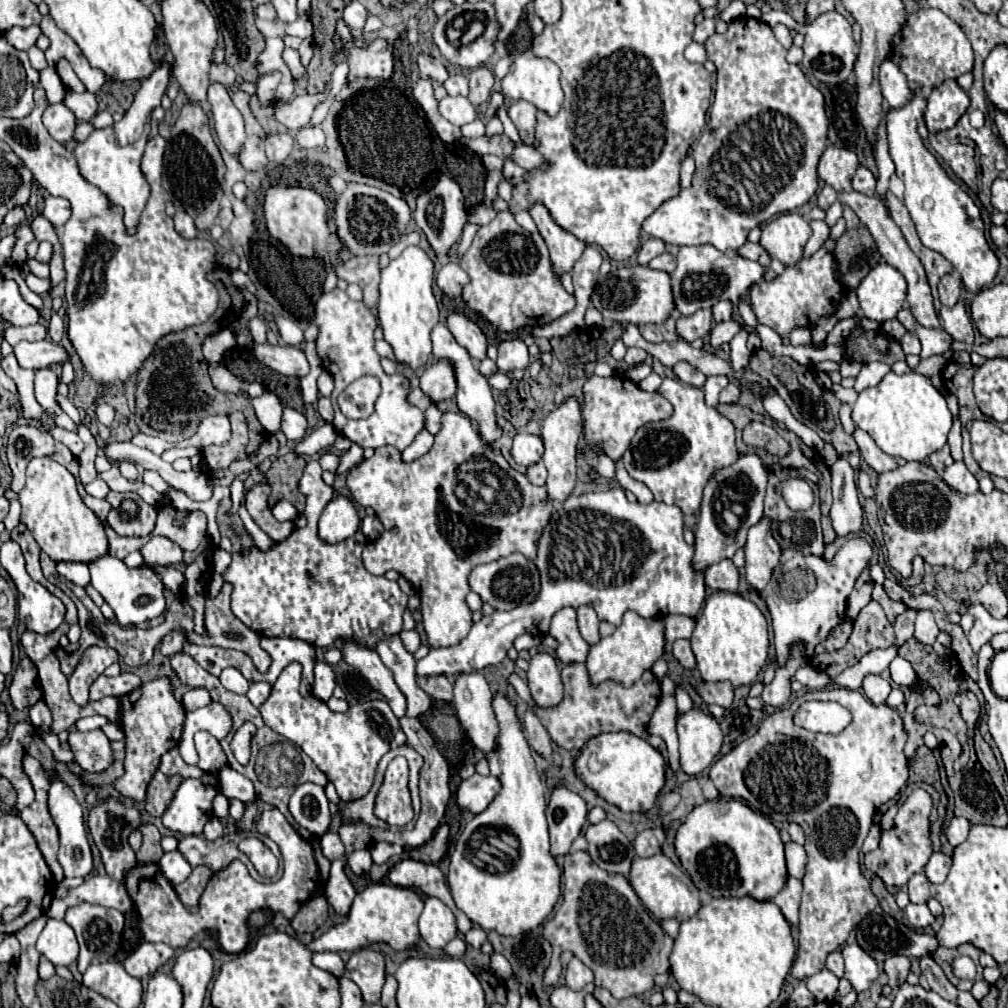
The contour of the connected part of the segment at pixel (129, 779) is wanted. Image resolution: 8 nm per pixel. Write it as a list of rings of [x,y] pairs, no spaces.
[[[157,678],[157,680],[143,684],[129,696],[121,698],[121,710],[123,710],[121,722],[123,722],[123,732],[125,732],[127,756],[125,756],[125,774],[115,784],[123,796],[129,796],[139,802],[139,800],[145,800],[149,780],[153,778],[161,756],[167,750],[175,748],[181,740],[185,708],[175,698],[169,678]]]

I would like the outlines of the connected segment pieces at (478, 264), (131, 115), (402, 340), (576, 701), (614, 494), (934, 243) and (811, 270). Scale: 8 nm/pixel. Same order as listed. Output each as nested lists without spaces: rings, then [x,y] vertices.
[[[499,212],[493,222],[479,228],[471,248],[463,254],[461,268],[471,278],[471,282],[463,288],[465,306],[481,314],[489,324],[493,324],[501,332],[515,332],[525,326],[545,326],[547,322],[553,322],[575,308],[575,296],[561,286],[561,280],[551,270],[549,250],[543,236],[539,232],[523,230],[515,222],[511,212]]]
[[[161,62],[153,70],[153,74],[141,82],[141,88],[135,94],[135,100],[131,104],[129,112],[125,112],[123,120],[115,122],[109,128],[93,130],[91,136],[85,142],[77,144],[73,150],[81,176],[89,184],[97,186],[113,206],[123,208],[123,224],[125,224],[127,234],[137,232],[141,212],[151,194],[151,186],[141,170],[141,156],[143,156],[143,148],[145,148],[149,132],[151,132],[151,124],[149,124],[151,112],[155,106],[161,104],[161,96],[165,94],[167,86],[169,86],[171,74],[173,74],[173,62]]]
[[[407,246],[399,258],[391,260],[385,270],[381,270],[379,284],[379,326],[383,328],[385,340],[391,344],[395,360],[399,364],[417,370],[427,364],[431,356],[429,332],[439,320],[437,300],[433,296],[433,262],[419,246]]]
[[[567,664],[561,670],[561,680],[565,684],[563,702],[557,708],[539,708],[531,700],[527,682],[521,680],[517,672],[509,674],[509,684],[515,688],[519,698],[523,698],[531,706],[531,710],[537,712],[543,726],[551,734],[551,740],[555,740],[561,748],[567,748],[573,754],[581,752],[591,738],[595,738],[603,732],[625,730],[625,732],[631,732],[635,736],[643,736],[647,730],[647,724],[651,720],[651,714],[659,702],[659,694],[661,694],[659,682],[651,674],[651,670],[647,670],[641,676],[641,680],[637,680],[629,688],[615,682],[615,680],[605,680],[601,684],[589,684],[589,672],[587,672],[585,664]]]
[[[611,488],[605,492],[587,492],[581,496],[571,494],[565,502],[557,506],[549,524],[541,532],[535,558],[535,566],[541,576],[541,588],[535,600],[529,604],[519,604],[517,608],[507,612],[495,610],[493,614],[483,616],[471,626],[467,638],[463,638],[457,646],[431,648],[429,654],[417,662],[417,674],[447,676],[477,672],[485,666],[495,666],[507,658],[507,650],[513,646],[517,636],[547,636],[553,614],[567,606],[593,606],[601,620],[613,622],[615,626],[621,624],[621,618],[627,610],[635,610],[639,616],[645,618],[665,618],[669,614],[685,614],[689,618],[695,618],[705,602],[705,582],[703,572],[697,572],[693,568],[693,552],[695,548],[683,540],[683,512],[677,506],[669,506],[665,502],[629,502],[621,488]]]
[[[919,86],[911,88],[911,92],[913,96],[905,106],[889,108],[885,114],[889,154],[895,162],[897,176],[905,184],[905,206],[917,226],[921,242],[947,258],[961,274],[963,286],[975,294],[981,288],[993,284],[999,270],[999,260],[985,240],[985,226],[975,200],[955,180],[949,178],[937,158],[925,148],[917,126],[923,120],[927,98]]]
[[[827,240],[825,246],[821,246],[821,250],[817,250],[809,260],[803,258],[799,264],[785,268],[785,272],[771,282],[761,280],[753,284],[749,298],[757,322],[773,328],[781,338],[787,338],[793,328],[811,328],[821,316],[833,314],[843,296],[843,288],[837,284],[837,262],[833,260],[833,248],[835,242]]]

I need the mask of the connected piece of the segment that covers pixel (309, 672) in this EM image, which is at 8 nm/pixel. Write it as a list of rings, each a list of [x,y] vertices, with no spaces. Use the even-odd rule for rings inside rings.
[[[262,636],[260,644],[269,651],[273,658],[273,668],[277,674],[289,664],[299,662],[303,666],[303,680],[301,680],[301,694],[307,698],[311,696],[313,686],[313,668],[315,668],[315,648],[303,640],[297,638],[279,638]]]

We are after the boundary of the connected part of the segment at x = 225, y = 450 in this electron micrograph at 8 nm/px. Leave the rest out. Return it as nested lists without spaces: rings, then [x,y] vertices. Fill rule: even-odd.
[[[241,412],[229,414],[231,420],[231,440],[221,446],[207,446],[203,448],[203,464],[205,474],[213,474],[217,470],[229,470],[229,466],[237,460],[247,460],[247,422]]]

